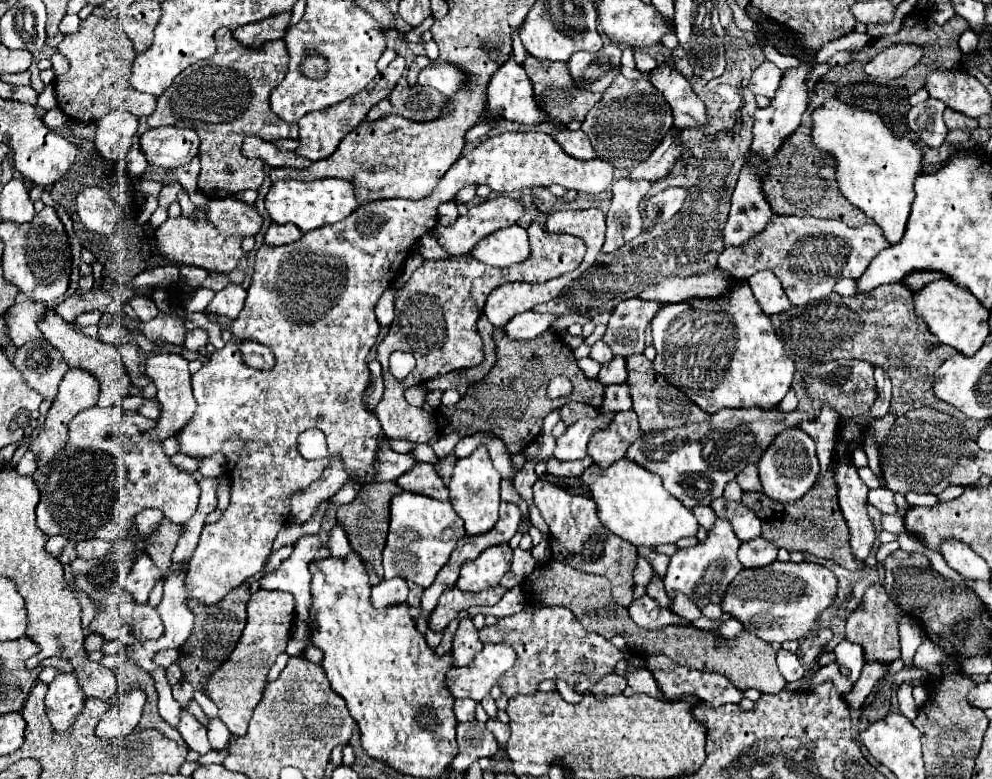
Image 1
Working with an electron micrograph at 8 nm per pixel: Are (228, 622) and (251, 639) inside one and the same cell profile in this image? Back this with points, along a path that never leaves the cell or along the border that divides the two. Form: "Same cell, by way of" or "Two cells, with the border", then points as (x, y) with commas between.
Two cells, with the border (204, 690), (202, 684), (208, 680), (208, 676), (215, 669), (220, 668), (227, 661), (243, 634), (247, 620), (247, 603), (250, 596)

